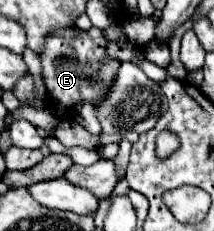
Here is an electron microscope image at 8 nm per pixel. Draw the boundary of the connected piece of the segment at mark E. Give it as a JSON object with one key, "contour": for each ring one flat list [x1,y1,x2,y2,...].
{"contour":[[57,28,45,36,43,50,37,54,43,66,43,82,47,102,45,106,53,108,59,120,73,120,73,114,83,102,97,106,107,90,115,82,115,74,121,66,117,58,109,56,109,40,99,28]]}

